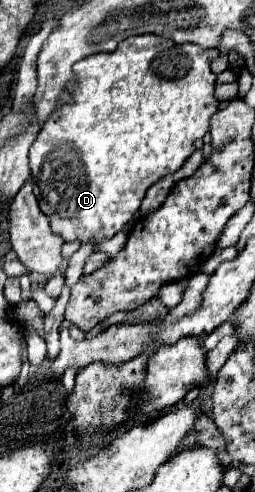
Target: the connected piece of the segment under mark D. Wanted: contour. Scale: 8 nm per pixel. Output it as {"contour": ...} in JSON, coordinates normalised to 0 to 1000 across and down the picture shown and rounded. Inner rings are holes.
{"contour":[[[588,67],[502,75],[455,96],[455,104],[353,112],[290,132],[290,185],[282,185],[290,209],[243,209],[196,234],[196,242],[180,242],[180,250],[157,262],[157,274],[118,299],[118,343],[125,343],[125,372],[141,380],[141,400],[157,425],[196,445],[220,478],[243,478],[243,486],[259,490],[314,490],[314,494],[400,494],[416,486],[439,486],[518,445],[580,380],[620,364],[690,352],[722,335],[722,327],[769,307],[761,287],[792,283],[816,270],[824,238],[855,226],[855,201],[839,197],[847,152],[824,140],[824,124],[855,112],[863,112],[855,100],[792,100],[776,91],[686,91],[671,79]]]}

